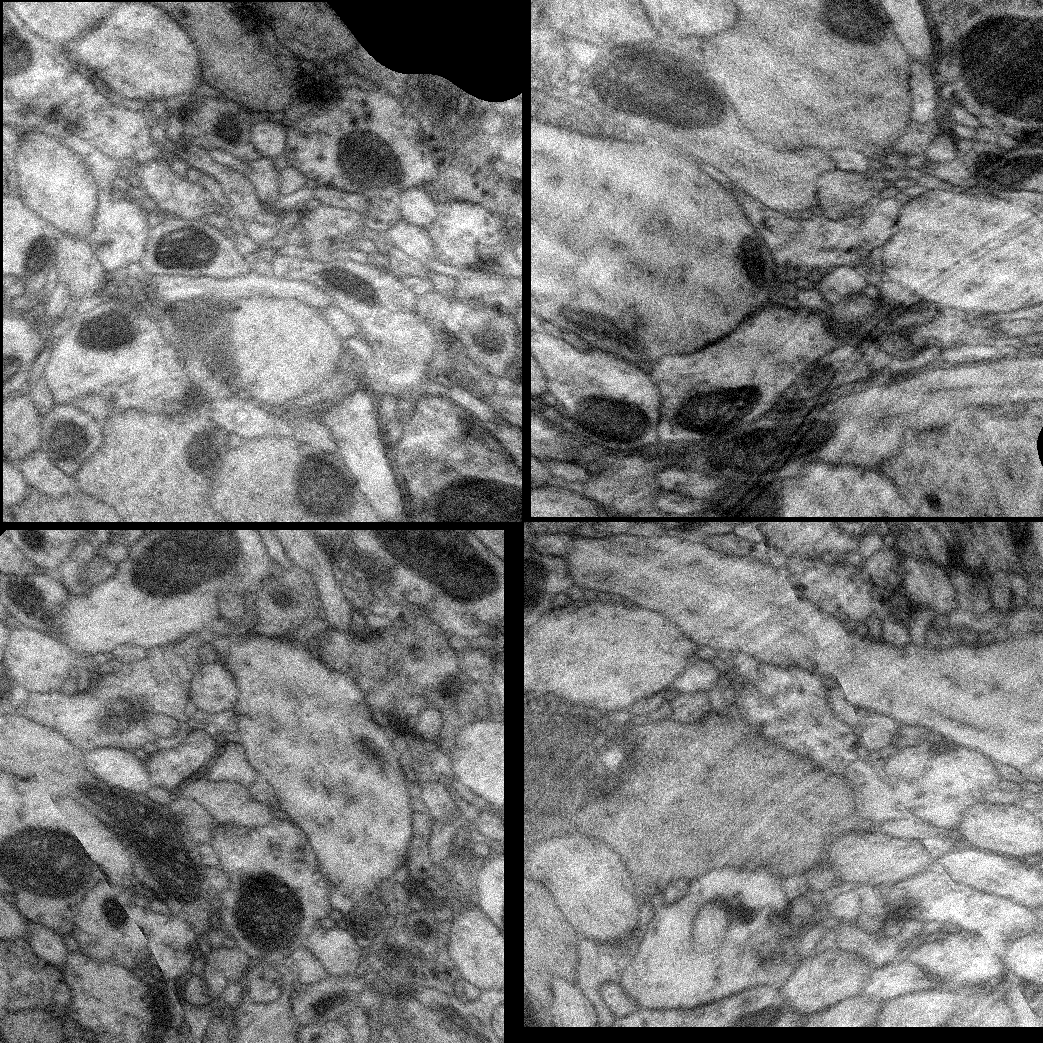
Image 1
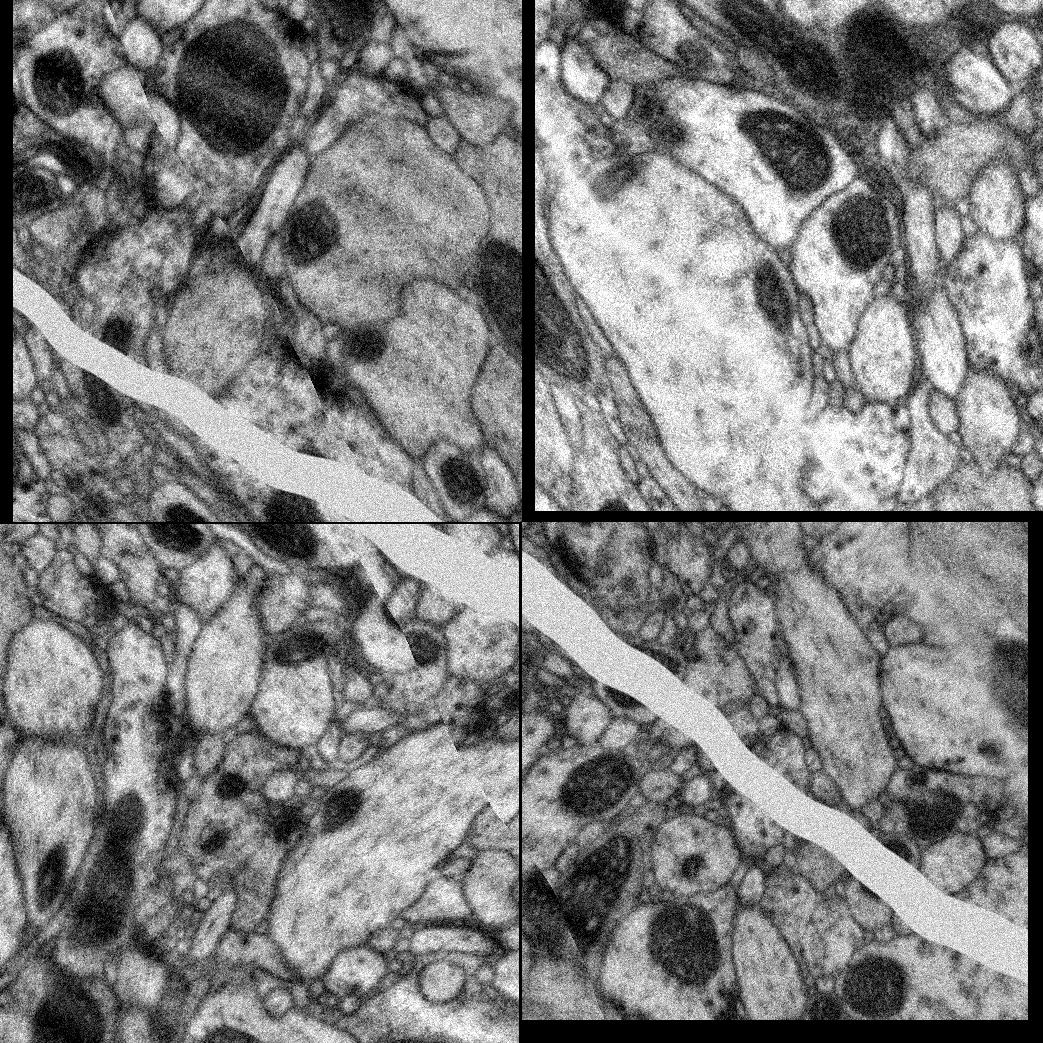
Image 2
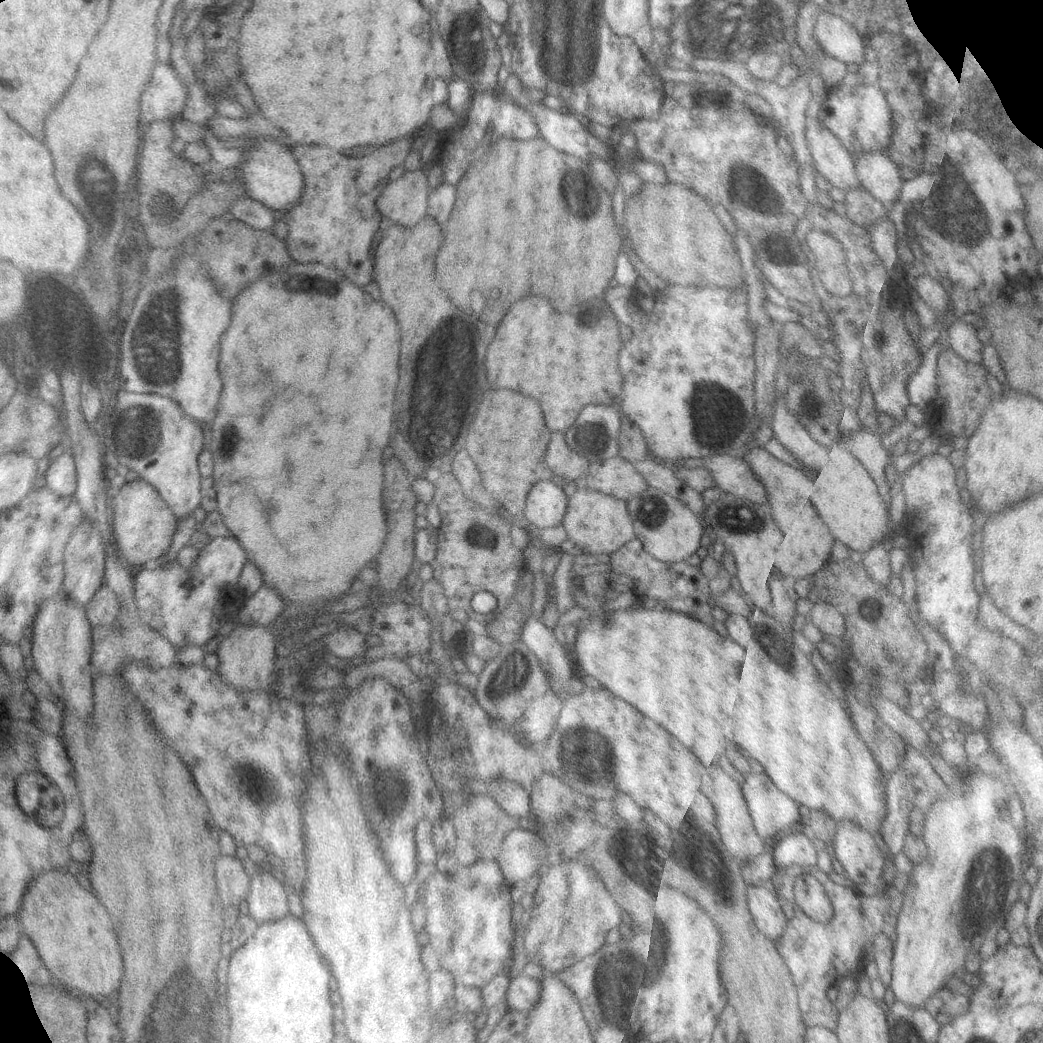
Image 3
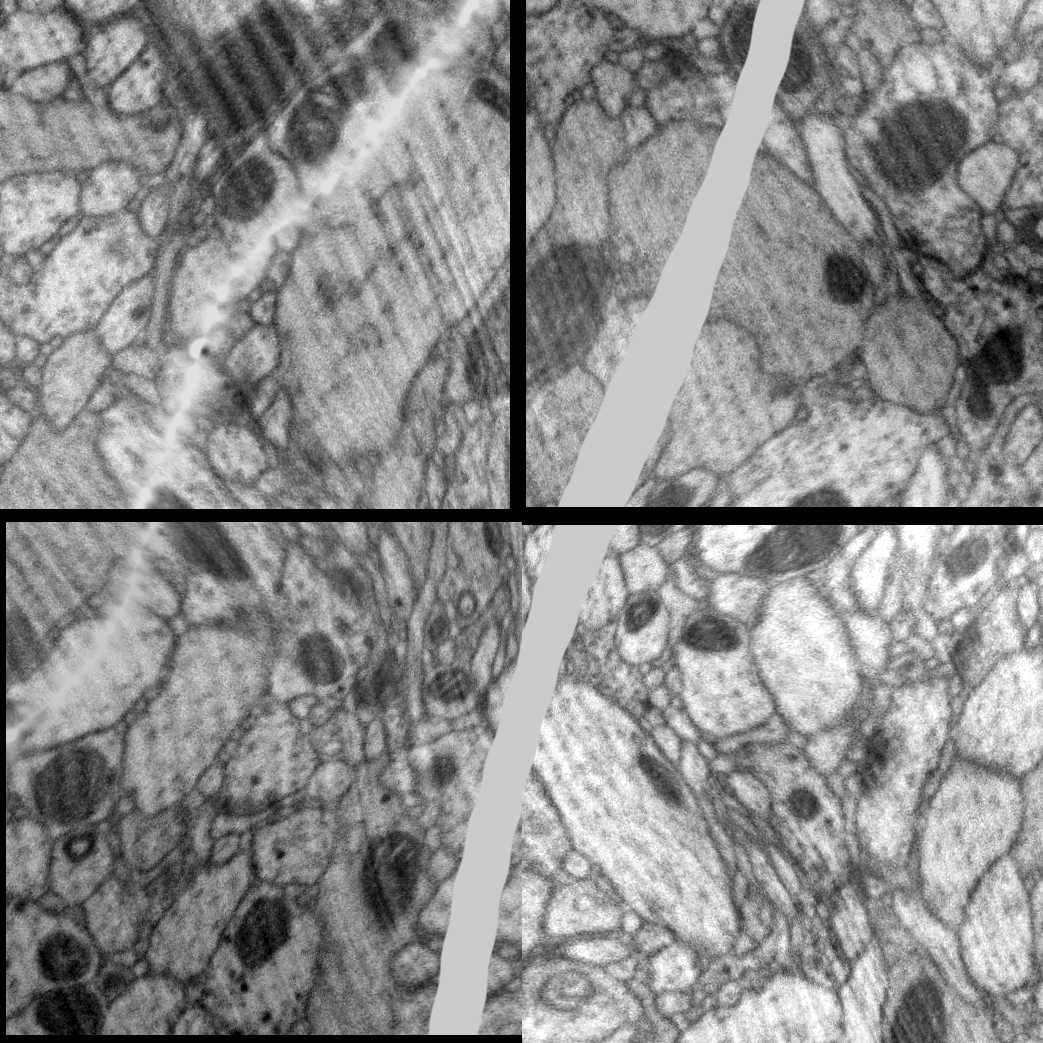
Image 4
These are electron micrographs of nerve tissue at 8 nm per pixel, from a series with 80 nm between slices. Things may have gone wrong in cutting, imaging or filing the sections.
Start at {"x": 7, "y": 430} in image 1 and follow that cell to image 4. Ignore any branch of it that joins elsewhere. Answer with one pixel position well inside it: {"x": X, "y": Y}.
{"x": 645, "y": 575}

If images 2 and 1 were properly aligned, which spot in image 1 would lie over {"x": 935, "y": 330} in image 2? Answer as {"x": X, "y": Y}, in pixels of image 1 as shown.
{"x": 987, "y": 870}

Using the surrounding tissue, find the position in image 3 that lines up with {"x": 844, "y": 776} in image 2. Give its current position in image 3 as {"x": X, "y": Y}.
{"x": 408, "y": 1003}

